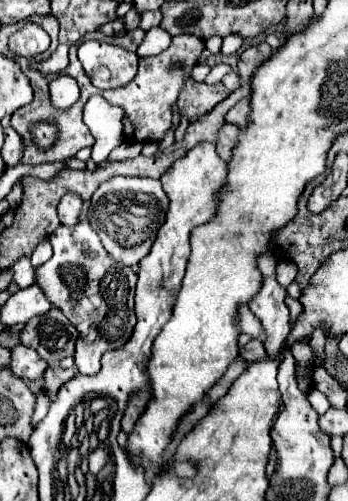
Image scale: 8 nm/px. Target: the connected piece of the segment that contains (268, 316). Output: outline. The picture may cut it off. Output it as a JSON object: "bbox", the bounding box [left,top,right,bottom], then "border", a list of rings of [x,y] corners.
{"bbox":[249,252,289,356],"border":[[[271,252],[261,256],[259,268],[263,272],[263,288],[261,294],[257,294],[249,302],[249,310],[261,320],[267,340],[265,350],[269,356],[277,356],[281,350],[281,342],[285,342],[285,336],[289,334],[289,308],[285,306],[285,288],[279,286],[275,280],[275,266],[277,260]]]}

